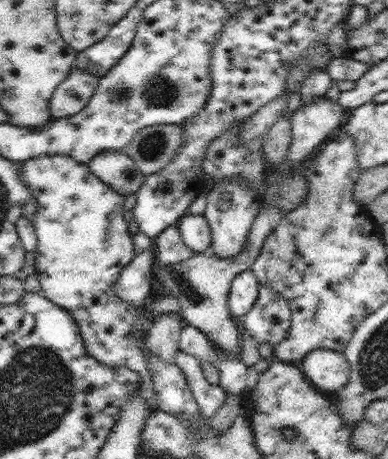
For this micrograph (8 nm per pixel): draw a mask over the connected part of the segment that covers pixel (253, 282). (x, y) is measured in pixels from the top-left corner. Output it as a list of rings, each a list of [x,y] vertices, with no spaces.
[[[251,269],[242,271],[232,280],[229,306],[233,316],[246,315],[259,294],[259,281]]]

